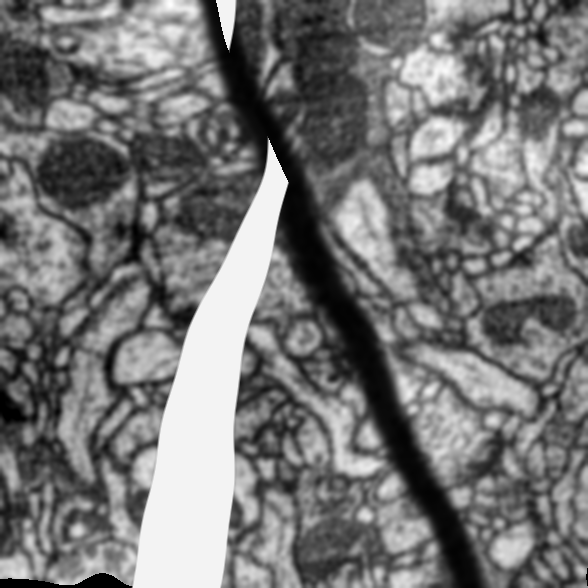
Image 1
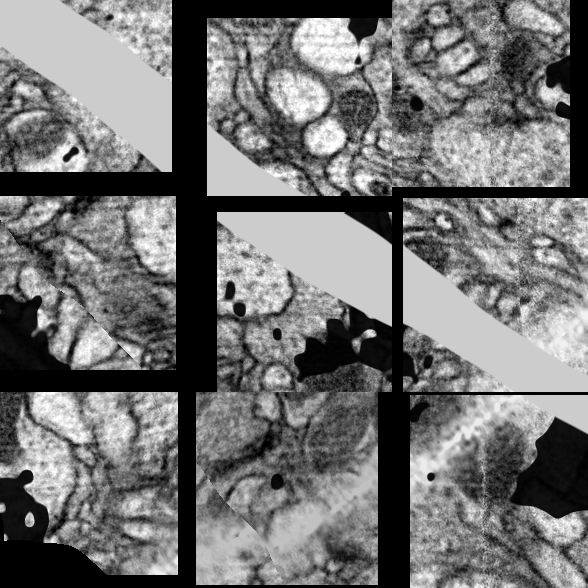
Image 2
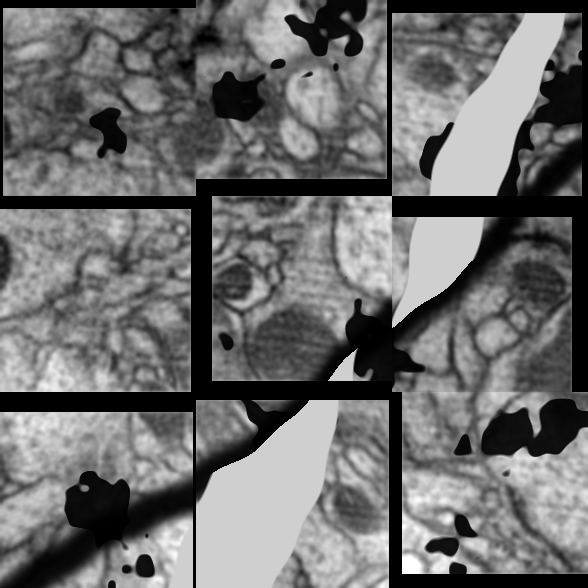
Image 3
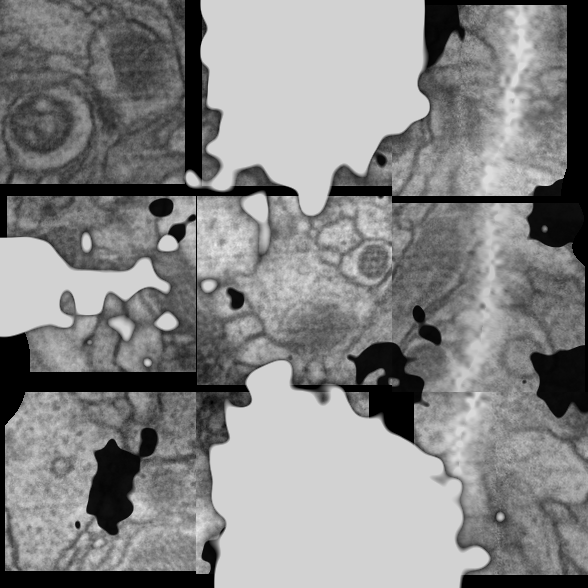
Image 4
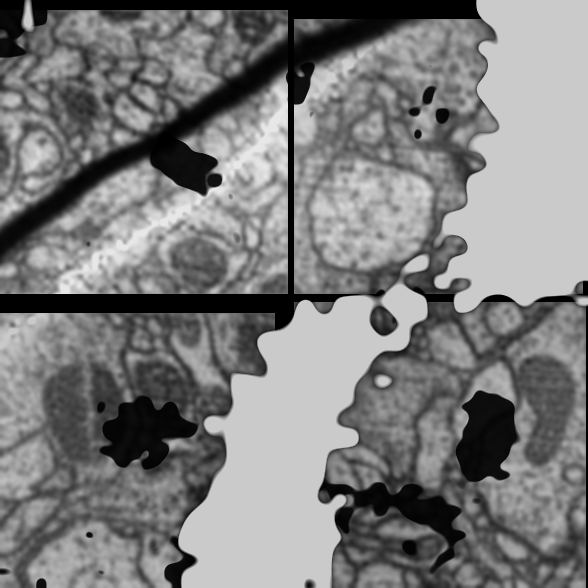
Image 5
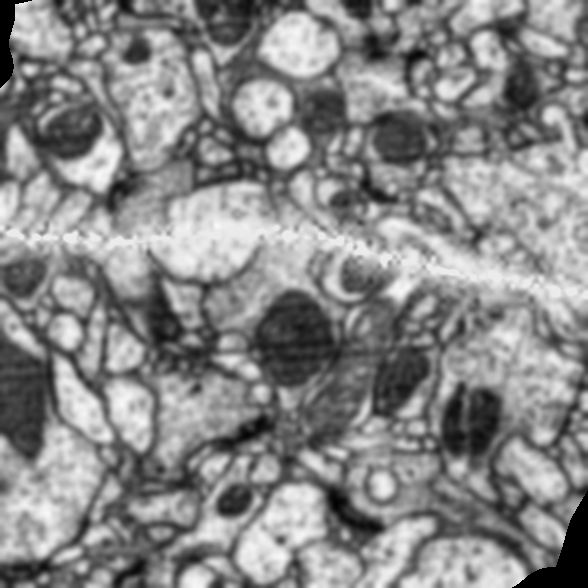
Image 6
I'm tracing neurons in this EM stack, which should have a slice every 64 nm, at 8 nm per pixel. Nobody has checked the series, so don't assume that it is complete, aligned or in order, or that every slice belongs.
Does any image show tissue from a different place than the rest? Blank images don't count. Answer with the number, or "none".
1

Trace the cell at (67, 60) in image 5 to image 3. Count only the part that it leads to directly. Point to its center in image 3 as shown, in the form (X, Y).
(40, 50)

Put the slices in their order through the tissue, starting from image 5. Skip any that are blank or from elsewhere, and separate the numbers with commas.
5, 2, 6, 3, 4

